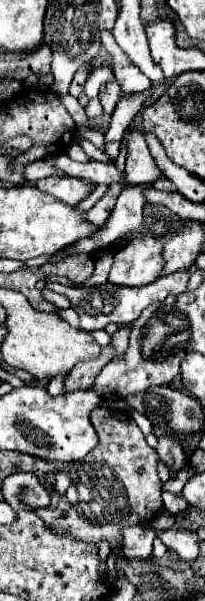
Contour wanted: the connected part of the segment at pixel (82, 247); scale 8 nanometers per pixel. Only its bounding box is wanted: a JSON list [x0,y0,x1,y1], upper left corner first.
[53,186,146,261]

